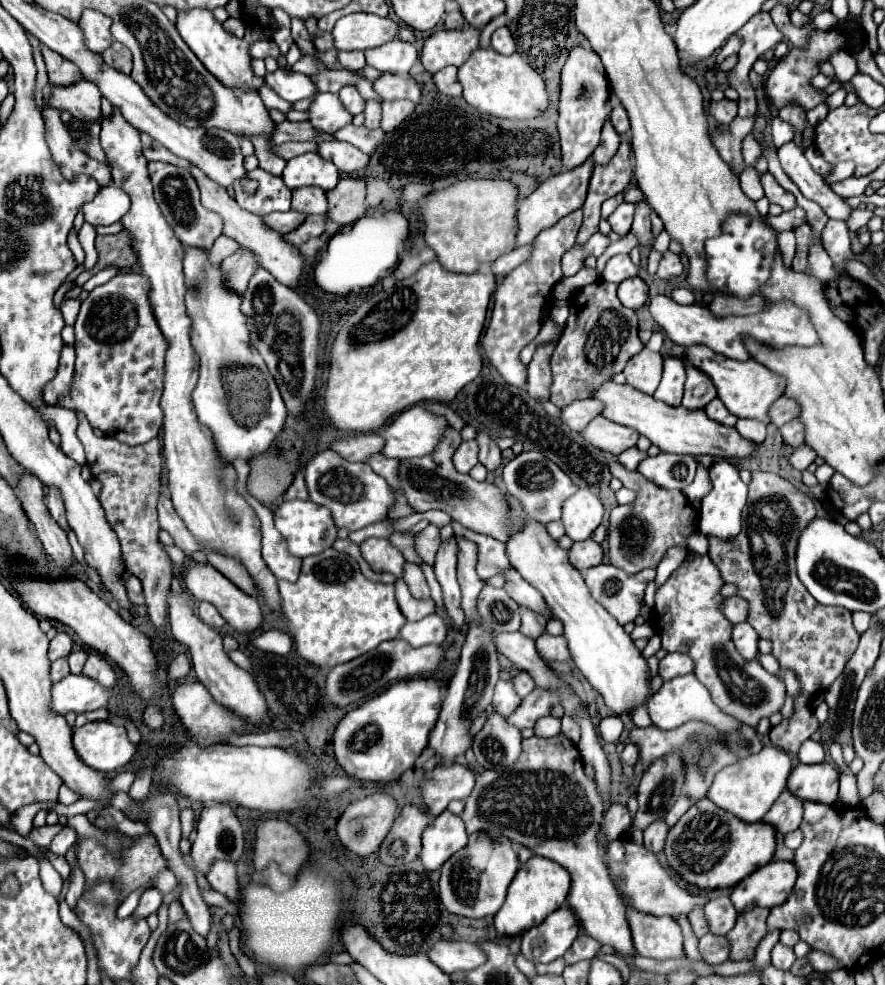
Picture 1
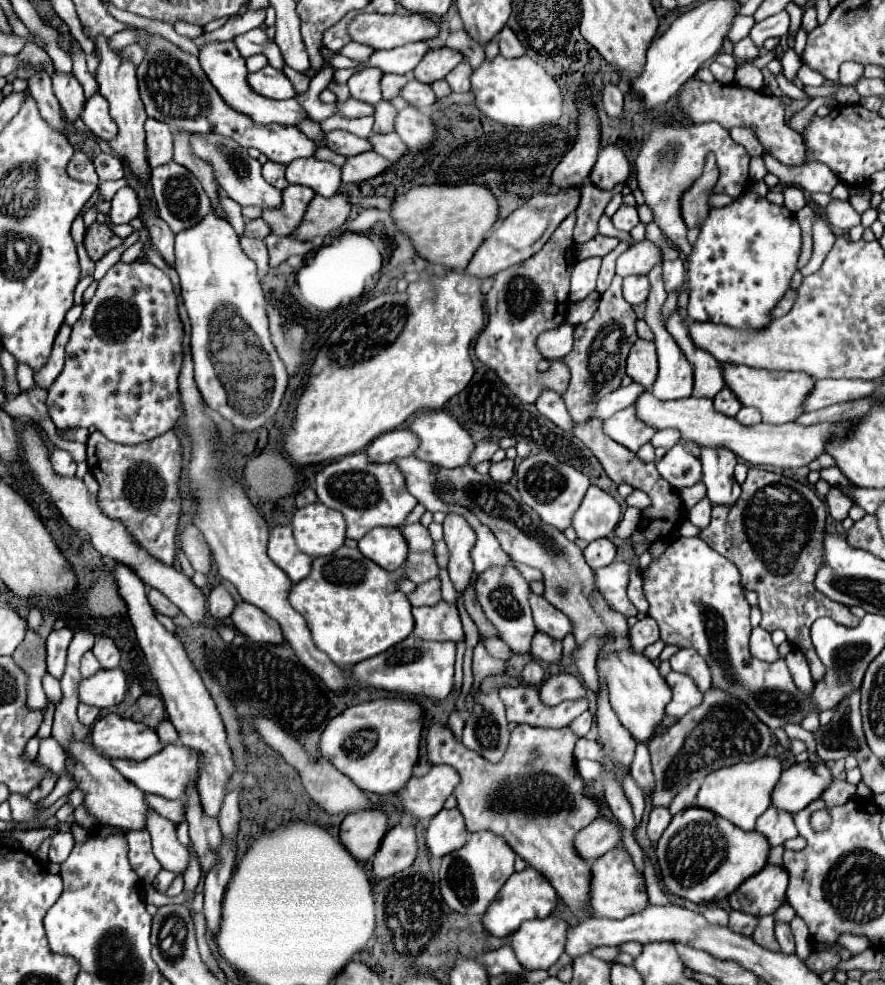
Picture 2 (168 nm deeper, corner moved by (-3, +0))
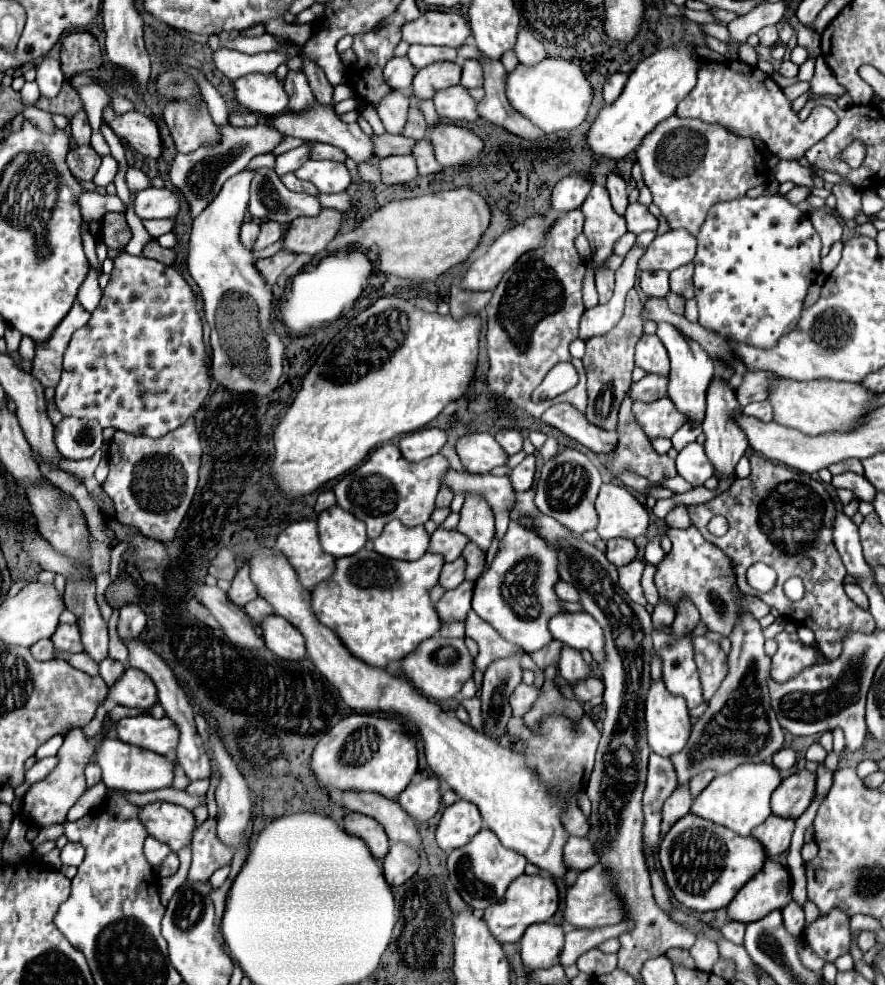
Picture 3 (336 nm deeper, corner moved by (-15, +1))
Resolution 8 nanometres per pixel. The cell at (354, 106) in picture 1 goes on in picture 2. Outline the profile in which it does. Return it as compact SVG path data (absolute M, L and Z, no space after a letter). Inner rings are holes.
M363 68L355 72L347 82L351 96L375 106L381 100L381 86L379 86L381 78L383 72L379 68Z

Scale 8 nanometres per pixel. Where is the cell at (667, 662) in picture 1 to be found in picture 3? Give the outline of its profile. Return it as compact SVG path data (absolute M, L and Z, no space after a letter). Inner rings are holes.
M697 635L693 637L693 649L695 649L695 663L701 677L703 697L705 701L709 701L727 675L727 655L721 651L721 647L715 641Z

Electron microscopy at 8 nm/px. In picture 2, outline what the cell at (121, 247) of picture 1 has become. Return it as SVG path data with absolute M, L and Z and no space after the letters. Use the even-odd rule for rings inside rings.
M95 222L85 234L85 248L87 248L87 254L93 262L97 262L109 250L113 250L121 244L123 244L123 240L117 234L113 234L113 230L107 224Z

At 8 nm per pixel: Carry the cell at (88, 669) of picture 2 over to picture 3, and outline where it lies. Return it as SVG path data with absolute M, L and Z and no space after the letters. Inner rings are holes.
M107 657L107 659L103 659L99 663L99 675L105 679L107 685L113 685L119 679L119 675L121 675L123 669L125 669L125 665L119 663L119 661L115 661L115 659L111 659L111 657Z

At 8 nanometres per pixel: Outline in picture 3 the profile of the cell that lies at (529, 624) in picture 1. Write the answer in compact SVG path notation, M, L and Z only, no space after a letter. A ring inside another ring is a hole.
M563 645L561 659L559 659L559 673L573 685L573 683L589 677L589 665L583 661L579 651Z

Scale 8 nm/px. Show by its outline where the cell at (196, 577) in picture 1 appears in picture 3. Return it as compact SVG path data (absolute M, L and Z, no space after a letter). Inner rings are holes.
M265 615L259 621L261 637L265 645L279 655L281 659L303 659L305 657L305 641L303 635L283 617Z

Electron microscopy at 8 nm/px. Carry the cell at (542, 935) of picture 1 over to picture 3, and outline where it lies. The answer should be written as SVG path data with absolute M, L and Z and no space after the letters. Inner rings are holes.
M537 923L531 925L521 939L521 959L527 969L549 969L559 965L563 951L563 929L561 925Z

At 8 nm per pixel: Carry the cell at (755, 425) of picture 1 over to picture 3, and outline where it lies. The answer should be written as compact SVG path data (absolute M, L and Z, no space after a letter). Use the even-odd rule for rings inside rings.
M761 401L761 403L749 403L743 407L743 413L745 415L751 415L751 417L757 417L761 421L771 421L773 419L773 409L769 405L769 401Z

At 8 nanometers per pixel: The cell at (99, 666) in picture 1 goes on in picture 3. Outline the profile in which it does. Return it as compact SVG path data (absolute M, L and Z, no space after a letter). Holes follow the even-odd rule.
M125 605L119 611L119 623L117 623L117 635L123 643L129 643L131 639L139 637L139 633L145 627L145 613L137 605Z

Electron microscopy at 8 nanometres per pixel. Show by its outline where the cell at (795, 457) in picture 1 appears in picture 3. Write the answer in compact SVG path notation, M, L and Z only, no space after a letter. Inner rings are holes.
M847 459L847 461L841 461L837 465L831 465L829 471L835 475L835 473L843 473L843 471L853 471L853 473L863 473L863 467L861 467L861 461L857 459Z

